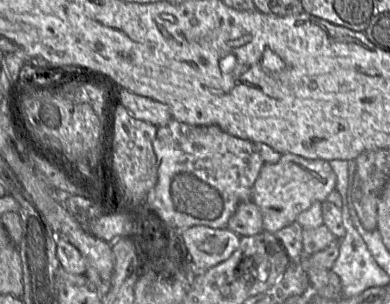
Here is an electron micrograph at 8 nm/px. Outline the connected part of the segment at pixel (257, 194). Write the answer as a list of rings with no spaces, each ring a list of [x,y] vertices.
[[[281,154],[278,162],[263,164],[252,189],[252,201],[259,208],[263,218],[263,229],[276,233],[282,228],[294,223],[297,216],[307,210],[315,202],[326,201],[327,196],[336,188],[336,175],[329,162],[322,159],[307,159],[302,156]]]

